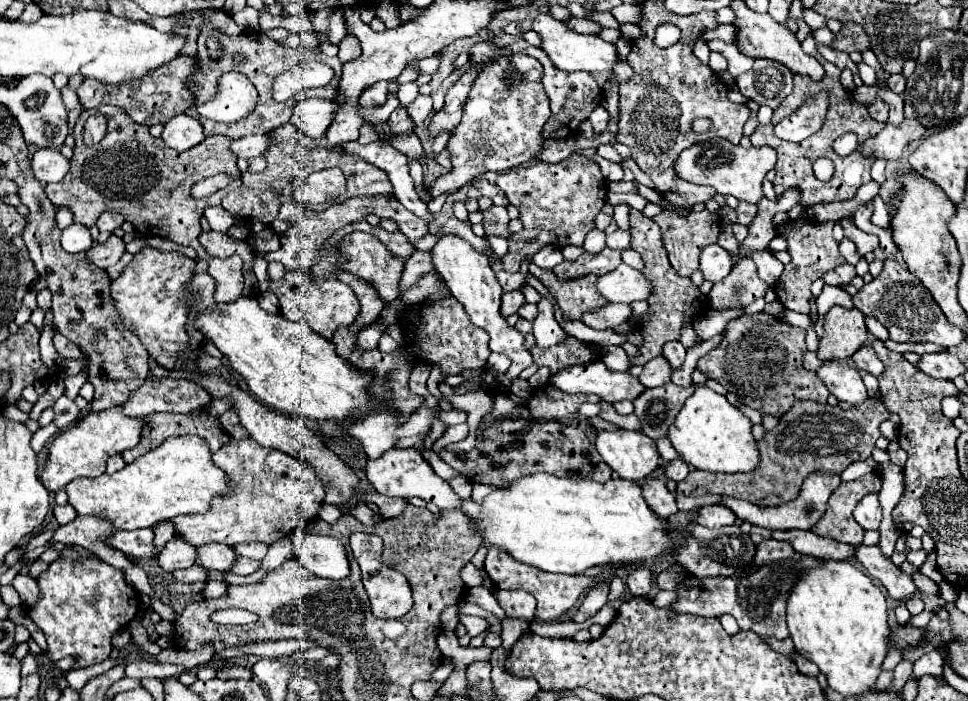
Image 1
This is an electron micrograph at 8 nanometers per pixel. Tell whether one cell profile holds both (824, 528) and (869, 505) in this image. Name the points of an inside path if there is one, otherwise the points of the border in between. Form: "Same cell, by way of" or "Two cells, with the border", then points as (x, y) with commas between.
Two cells, with the border (865, 531), (855, 521), (853, 511), (857, 503), (865, 495), (878, 492)

